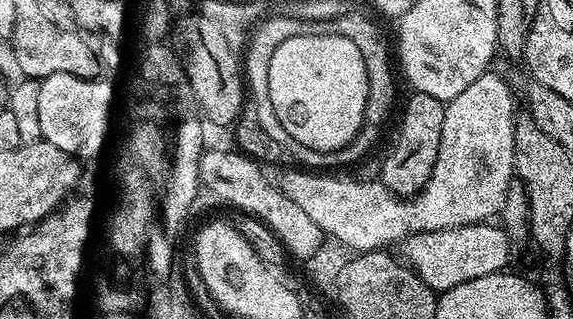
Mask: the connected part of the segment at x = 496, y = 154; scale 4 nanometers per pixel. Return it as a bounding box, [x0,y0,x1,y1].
[278,74,516,253]

